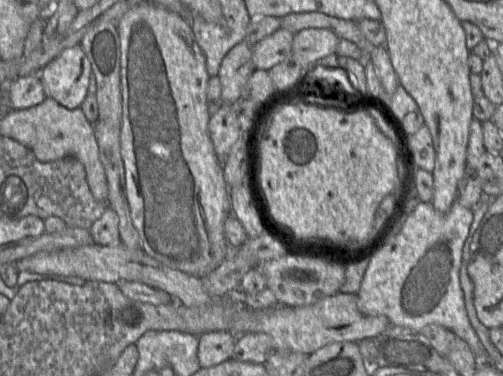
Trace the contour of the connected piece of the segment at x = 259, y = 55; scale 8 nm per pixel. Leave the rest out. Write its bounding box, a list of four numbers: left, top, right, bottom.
[252,28,294,71]

